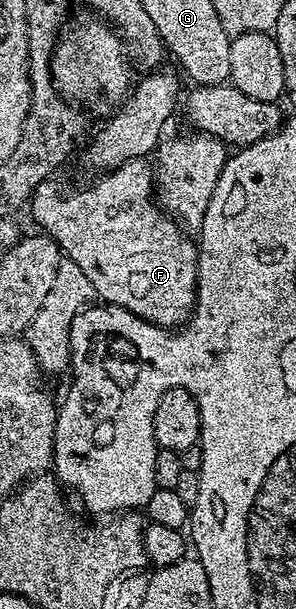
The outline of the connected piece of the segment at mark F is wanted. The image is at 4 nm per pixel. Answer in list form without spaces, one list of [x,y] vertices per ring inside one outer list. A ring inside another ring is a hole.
[[[145,159],[127,161],[117,169],[111,169],[96,179],[98,181],[94,185],[87,186],[85,190],[57,189],[56,180],[45,181],[33,192],[31,210],[33,209],[34,219],[45,228],[42,230],[57,242],[62,254],[68,260],[73,261],[75,267],[83,270],[83,275],[87,275],[87,279],[91,279],[91,287],[94,294],[104,304],[123,307],[127,311],[134,313],[139,319],[149,321],[152,325],[161,325],[164,329],[175,329],[184,325],[192,317],[193,306],[197,303],[197,254],[199,249],[194,242],[192,245],[187,238],[181,237],[181,233],[183,234],[182,226],[159,208],[155,200],[155,173],[151,168],[150,162]]]

